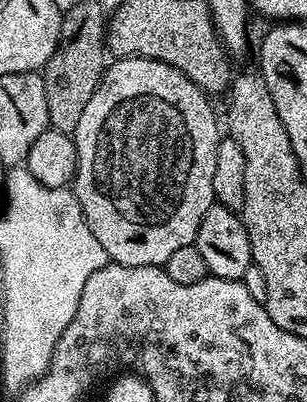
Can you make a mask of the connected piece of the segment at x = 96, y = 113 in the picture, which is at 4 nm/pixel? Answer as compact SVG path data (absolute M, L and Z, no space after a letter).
M122 57L114 60L106 68L101 77L95 95L91 95L87 107L83 107L83 116L79 118L77 129L72 133L72 139L77 144L77 174L71 182L73 194L77 196L79 207L85 216L87 227L91 227L91 235L103 243L103 251L110 262L118 265L155 265L164 266L171 254L179 251L179 247L187 247L197 240L199 223L203 223L203 215L213 204L213 184L215 183L215 155L217 144L223 136L222 130L217 130L217 117L213 114L213 105L210 98L199 86L191 83L183 71L174 65L168 65L155 59L146 57Z

